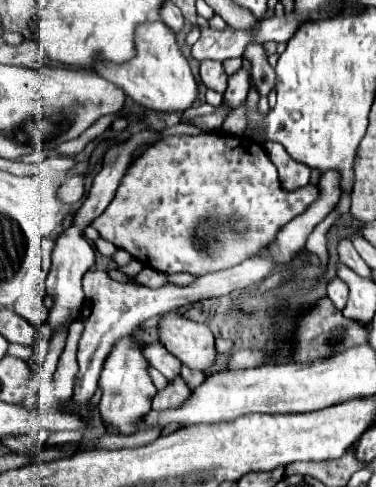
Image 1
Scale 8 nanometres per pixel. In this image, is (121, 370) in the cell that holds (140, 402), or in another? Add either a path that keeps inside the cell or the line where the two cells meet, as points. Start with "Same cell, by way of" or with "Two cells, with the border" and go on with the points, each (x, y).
Same cell, by way of (118, 386)

